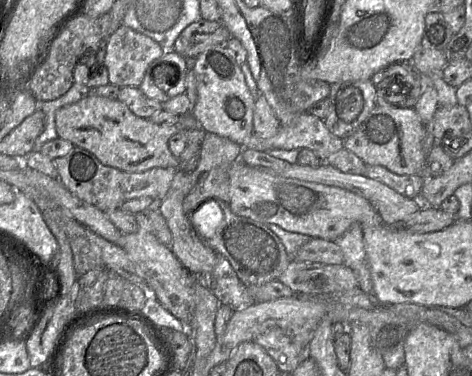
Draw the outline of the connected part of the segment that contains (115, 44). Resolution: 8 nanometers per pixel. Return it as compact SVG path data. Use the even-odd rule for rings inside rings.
M121 25L108 38L104 66L108 70L109 83L118 86L139 87L151 62L164 54L162 47L153 39L125 25Z

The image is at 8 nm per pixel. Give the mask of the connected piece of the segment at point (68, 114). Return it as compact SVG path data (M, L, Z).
M88 91L78 102L59 108L55 113L55 124L59 138L91 152L102 164L122 172L139 173L152 168L178 168L178 159L169 150L168 141L172 135L181 131L181 127L178 124L158 125L149 119L138 117L118 99L96 96Z

